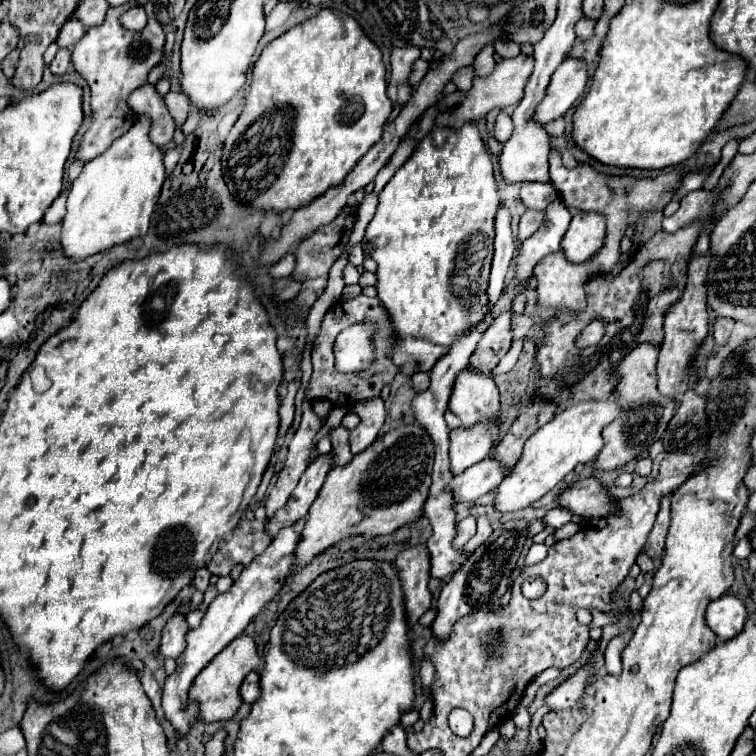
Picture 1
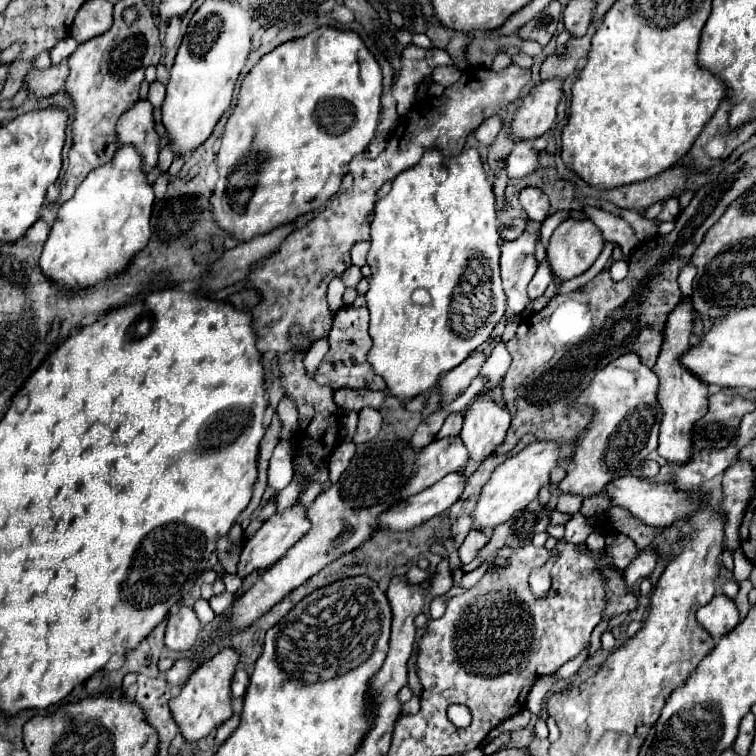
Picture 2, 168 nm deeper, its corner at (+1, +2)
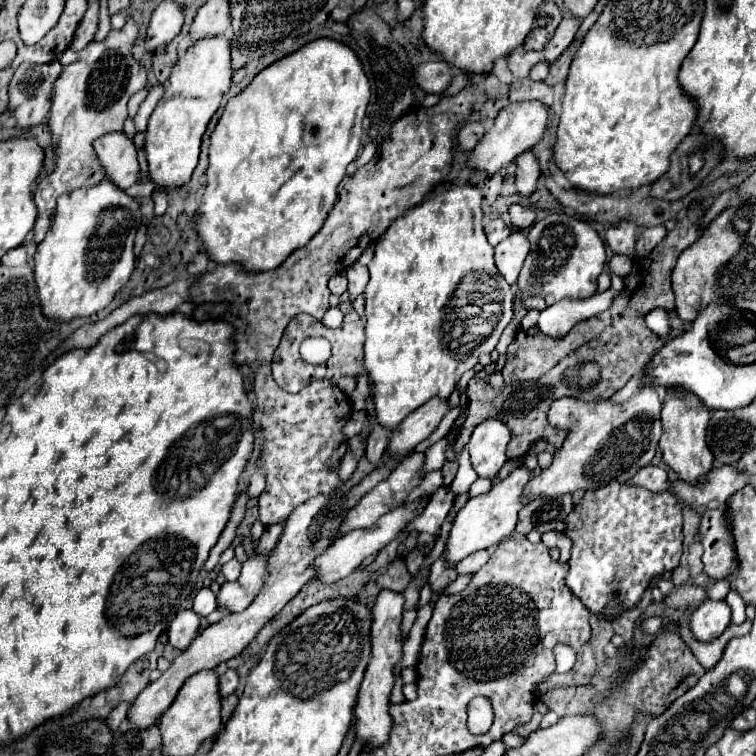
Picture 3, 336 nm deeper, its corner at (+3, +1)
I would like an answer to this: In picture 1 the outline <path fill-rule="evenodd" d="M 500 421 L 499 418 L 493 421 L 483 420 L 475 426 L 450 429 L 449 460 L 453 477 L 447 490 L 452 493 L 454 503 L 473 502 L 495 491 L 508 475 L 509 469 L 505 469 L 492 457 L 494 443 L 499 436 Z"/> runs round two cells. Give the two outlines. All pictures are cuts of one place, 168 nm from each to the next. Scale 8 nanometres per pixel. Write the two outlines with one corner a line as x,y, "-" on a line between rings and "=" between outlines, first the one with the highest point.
499,418
483,420
471,427
450,429
449,460
452,475
460,475
470,466
492,456
494,443
499,436
=
494,457
470,466
460,475
453,475
447,486
452,493
454,503
468,503
495,491
503,478
508,475
509,469
501,466

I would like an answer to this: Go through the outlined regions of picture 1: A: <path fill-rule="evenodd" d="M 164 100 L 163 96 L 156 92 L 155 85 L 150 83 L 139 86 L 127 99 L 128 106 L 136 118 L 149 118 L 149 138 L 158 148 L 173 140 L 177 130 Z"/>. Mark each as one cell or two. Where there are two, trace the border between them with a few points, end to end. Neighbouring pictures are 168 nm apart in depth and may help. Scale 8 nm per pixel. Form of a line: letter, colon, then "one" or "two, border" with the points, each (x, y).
A: one

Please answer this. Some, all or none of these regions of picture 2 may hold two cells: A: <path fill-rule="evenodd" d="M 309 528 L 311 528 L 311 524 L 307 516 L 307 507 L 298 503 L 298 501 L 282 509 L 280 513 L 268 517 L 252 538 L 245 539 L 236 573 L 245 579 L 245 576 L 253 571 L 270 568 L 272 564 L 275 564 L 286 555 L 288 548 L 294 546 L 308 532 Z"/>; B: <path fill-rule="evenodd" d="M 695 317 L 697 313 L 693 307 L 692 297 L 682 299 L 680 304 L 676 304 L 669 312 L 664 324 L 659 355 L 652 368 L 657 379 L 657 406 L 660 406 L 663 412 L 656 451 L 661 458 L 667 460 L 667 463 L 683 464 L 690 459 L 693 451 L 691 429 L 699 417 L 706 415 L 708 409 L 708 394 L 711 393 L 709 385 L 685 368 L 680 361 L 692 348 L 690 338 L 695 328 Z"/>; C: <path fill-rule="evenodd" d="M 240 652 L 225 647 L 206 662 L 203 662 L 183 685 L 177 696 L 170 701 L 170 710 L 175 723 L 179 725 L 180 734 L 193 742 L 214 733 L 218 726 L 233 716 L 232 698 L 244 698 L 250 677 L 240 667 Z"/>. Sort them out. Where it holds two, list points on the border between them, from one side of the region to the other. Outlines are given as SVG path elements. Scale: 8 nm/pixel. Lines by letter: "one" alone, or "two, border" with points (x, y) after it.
A: one
B: one
C: two, border (239, 666), (232, 675), (230, 684), (232, 697)

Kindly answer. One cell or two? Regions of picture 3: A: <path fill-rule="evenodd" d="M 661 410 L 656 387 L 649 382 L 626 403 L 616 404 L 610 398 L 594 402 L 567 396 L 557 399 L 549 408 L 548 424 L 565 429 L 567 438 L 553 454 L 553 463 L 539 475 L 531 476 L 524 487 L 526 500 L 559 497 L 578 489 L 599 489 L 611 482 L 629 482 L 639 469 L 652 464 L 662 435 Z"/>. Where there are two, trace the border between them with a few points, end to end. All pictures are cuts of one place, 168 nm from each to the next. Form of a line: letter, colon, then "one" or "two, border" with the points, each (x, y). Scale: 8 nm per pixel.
A: one

